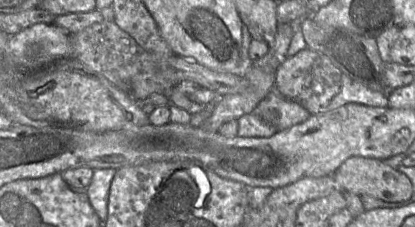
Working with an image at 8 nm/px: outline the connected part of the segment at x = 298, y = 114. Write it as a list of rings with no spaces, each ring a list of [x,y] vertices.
[[[276,90],[262,99],[252,112],[260,117],[262,112],[267,112],[270,109],[275,109],[278,112],[278,131],[299,124],[311,115],[301,104],[281,96]]]

